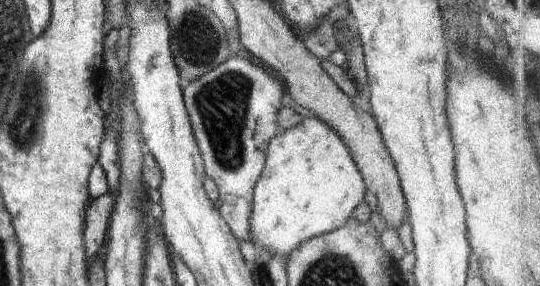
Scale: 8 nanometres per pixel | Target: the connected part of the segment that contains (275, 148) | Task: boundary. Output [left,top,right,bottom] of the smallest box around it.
[250,116,369,259]

